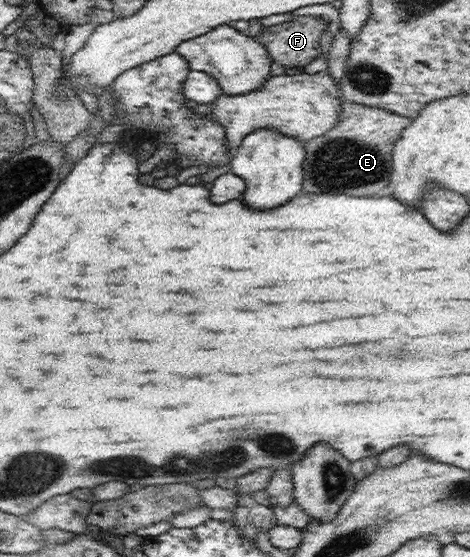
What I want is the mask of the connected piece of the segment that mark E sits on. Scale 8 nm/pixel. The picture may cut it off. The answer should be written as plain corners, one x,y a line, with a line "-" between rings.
346,99
341,102
339,116
340,122
332,130
305,142
302,193
340,193
352,197
384,193
391,180
393,147
413,119

